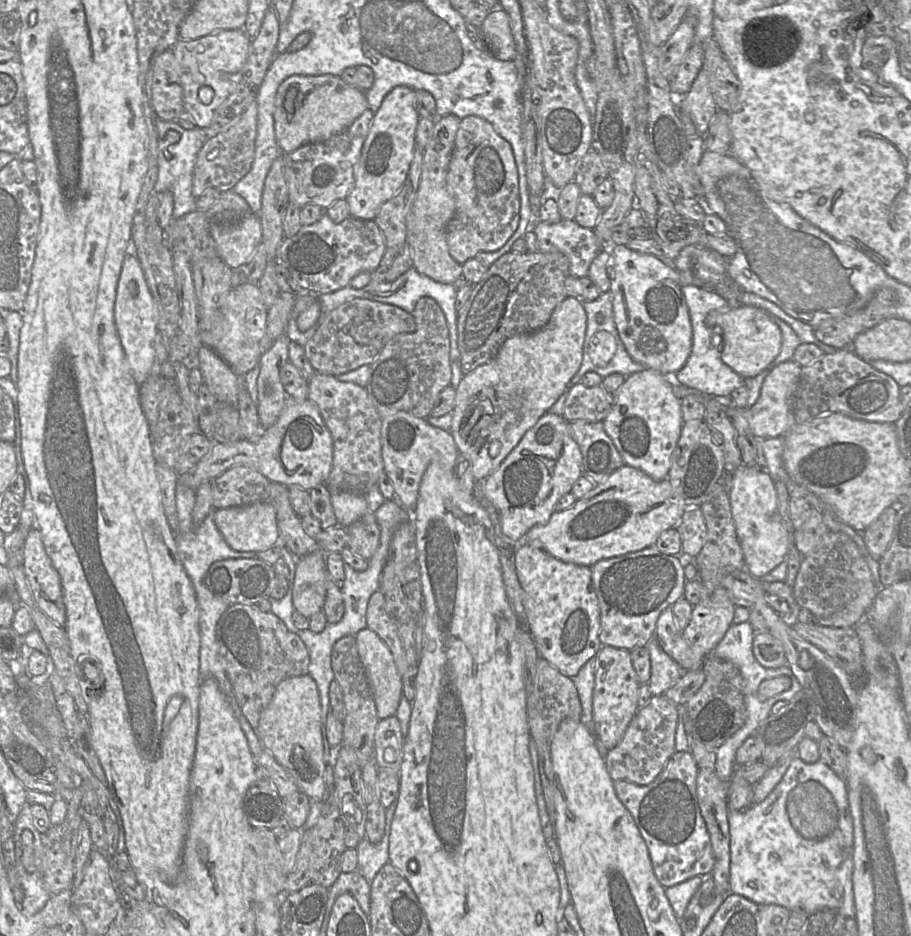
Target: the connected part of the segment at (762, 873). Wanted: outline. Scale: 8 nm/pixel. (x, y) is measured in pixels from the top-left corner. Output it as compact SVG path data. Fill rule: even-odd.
M795 757L779 783L761 802L741 811L728 810L727 819L730 834L729 885L732 893L758 904L776 904L789 910L802 909L808 915L828 909L855 918L853 825L847 786L823 761L806 763Z

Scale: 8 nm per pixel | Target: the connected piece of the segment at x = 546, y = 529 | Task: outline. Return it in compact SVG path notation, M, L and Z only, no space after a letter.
M624 464L604 483L596 484L590 492L579 498L572 507L556 510L546 524L530 528L516 544L518 547L528 544L541 548L564 562L592 566L599 560L640 551L654 545L663 531L678 525L685 509L683 500L669 478L654 480L640 469Z

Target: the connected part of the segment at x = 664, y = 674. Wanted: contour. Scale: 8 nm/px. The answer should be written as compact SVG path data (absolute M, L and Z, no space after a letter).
M656 638L647 643L650 654L651 676L647 683L653 696L664 696L682 676L684 670L661 647Z

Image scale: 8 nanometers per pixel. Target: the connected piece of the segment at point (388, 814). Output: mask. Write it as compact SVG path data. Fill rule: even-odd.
M397 801L393 802L389 808L385 810L386 827L382 840L378 843L372 843L368 838L362 838L357 847L358 869L366 881L370 884L379 870L389 863L389 835L391 822L396 809Z

